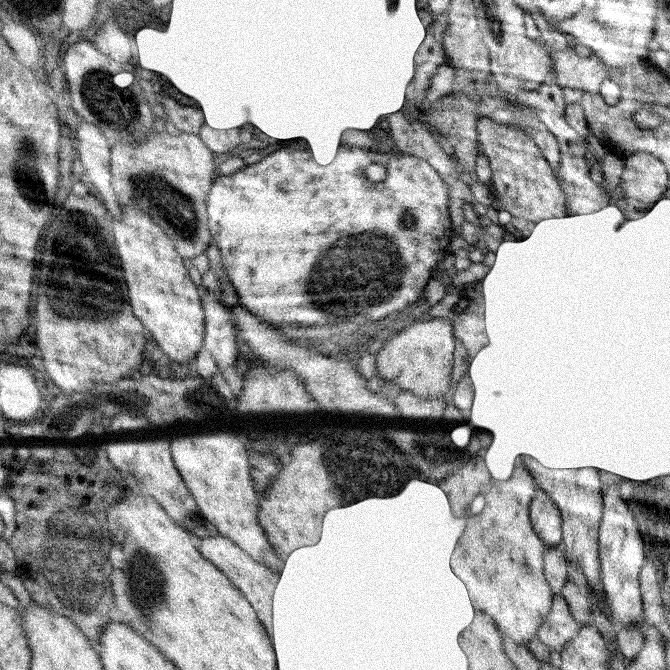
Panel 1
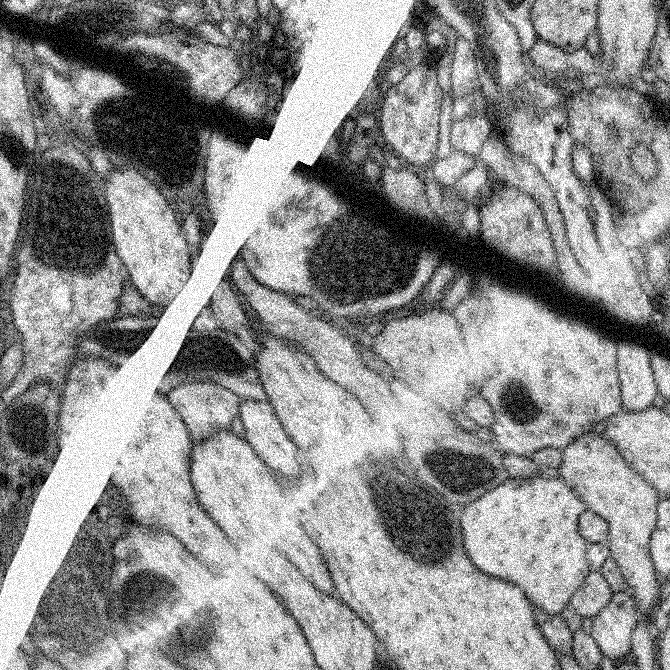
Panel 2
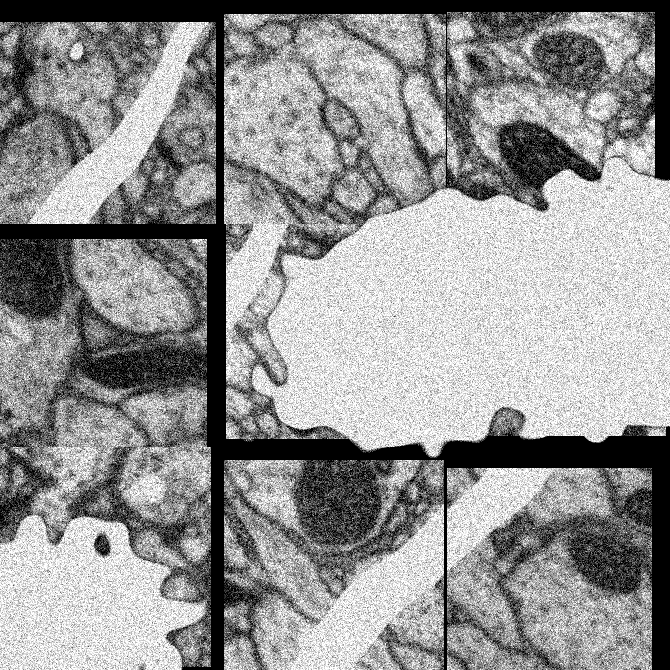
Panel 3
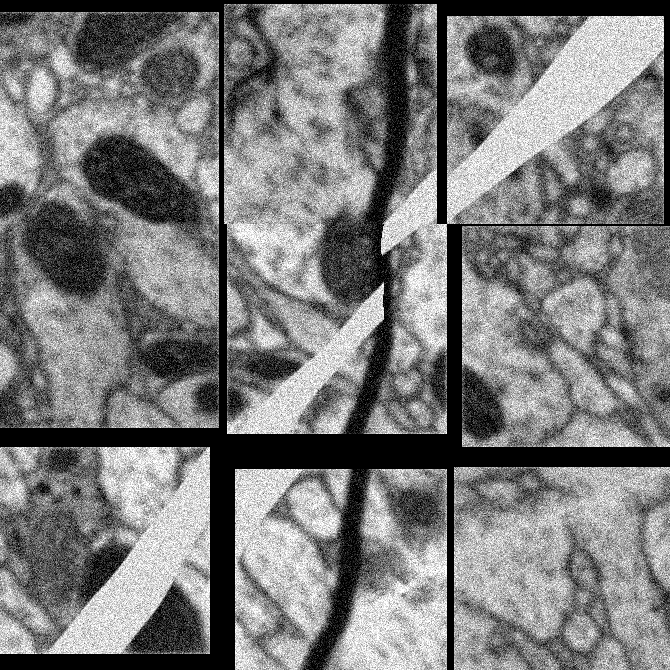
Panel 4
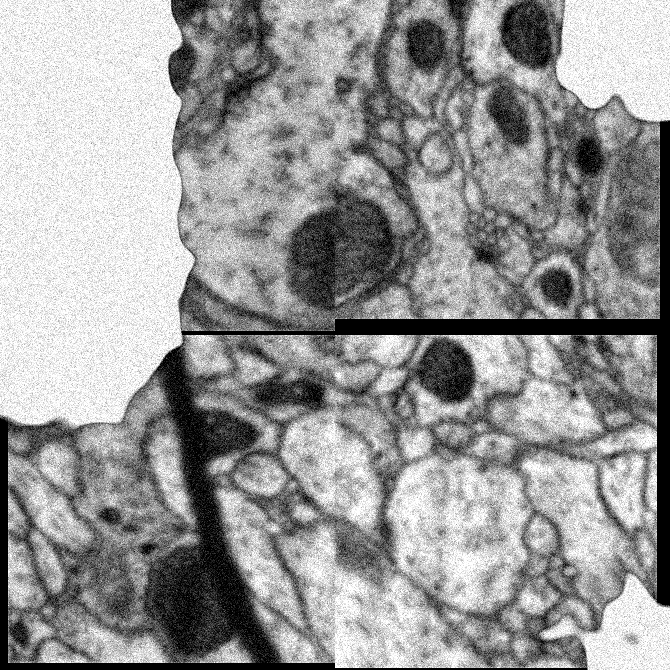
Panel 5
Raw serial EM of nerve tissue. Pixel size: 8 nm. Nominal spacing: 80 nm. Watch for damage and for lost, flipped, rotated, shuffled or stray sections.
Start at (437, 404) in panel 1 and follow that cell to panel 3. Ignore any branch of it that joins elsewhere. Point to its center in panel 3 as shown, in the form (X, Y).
(429, 666)

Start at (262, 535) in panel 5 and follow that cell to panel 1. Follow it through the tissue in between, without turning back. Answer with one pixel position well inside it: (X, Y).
(204, 445)

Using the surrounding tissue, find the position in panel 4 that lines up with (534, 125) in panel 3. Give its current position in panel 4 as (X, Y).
(127, 141)

